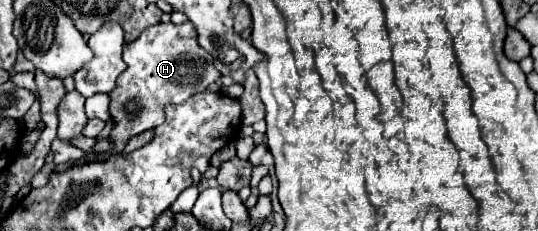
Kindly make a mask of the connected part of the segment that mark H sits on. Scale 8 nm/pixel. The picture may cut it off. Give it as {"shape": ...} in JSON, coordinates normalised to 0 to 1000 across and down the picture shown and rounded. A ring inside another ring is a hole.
{"shape":[[[353,91],[338,108],[294,100],[275,117],[275,134],[264,134],[260,169],[230,195],[230,264],[238,299],[219,333],[216,385],[204,403],[204,498],[212,524],[204,593],[212,602],[212,645],[201,654],[190,697],[208,662],[227,662],[242,593],[301,541],[305,463],[312,446],[342,446],[349,420],[383,394],[387,368],[409,342],[409,307],[401,307],[394,238],[368,195],[364,117]],[[242,437],[257,446],[257,481],[249,498],[234,481],[234,446]]]}

